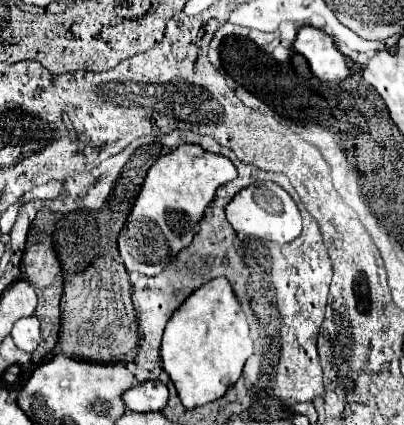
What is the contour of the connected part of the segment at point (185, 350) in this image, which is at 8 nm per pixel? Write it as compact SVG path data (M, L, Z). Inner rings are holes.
M215 278L195 290L165 326L161 362L185 408L219 400L241 376L243 362L253 354L247 318L225 278Z

